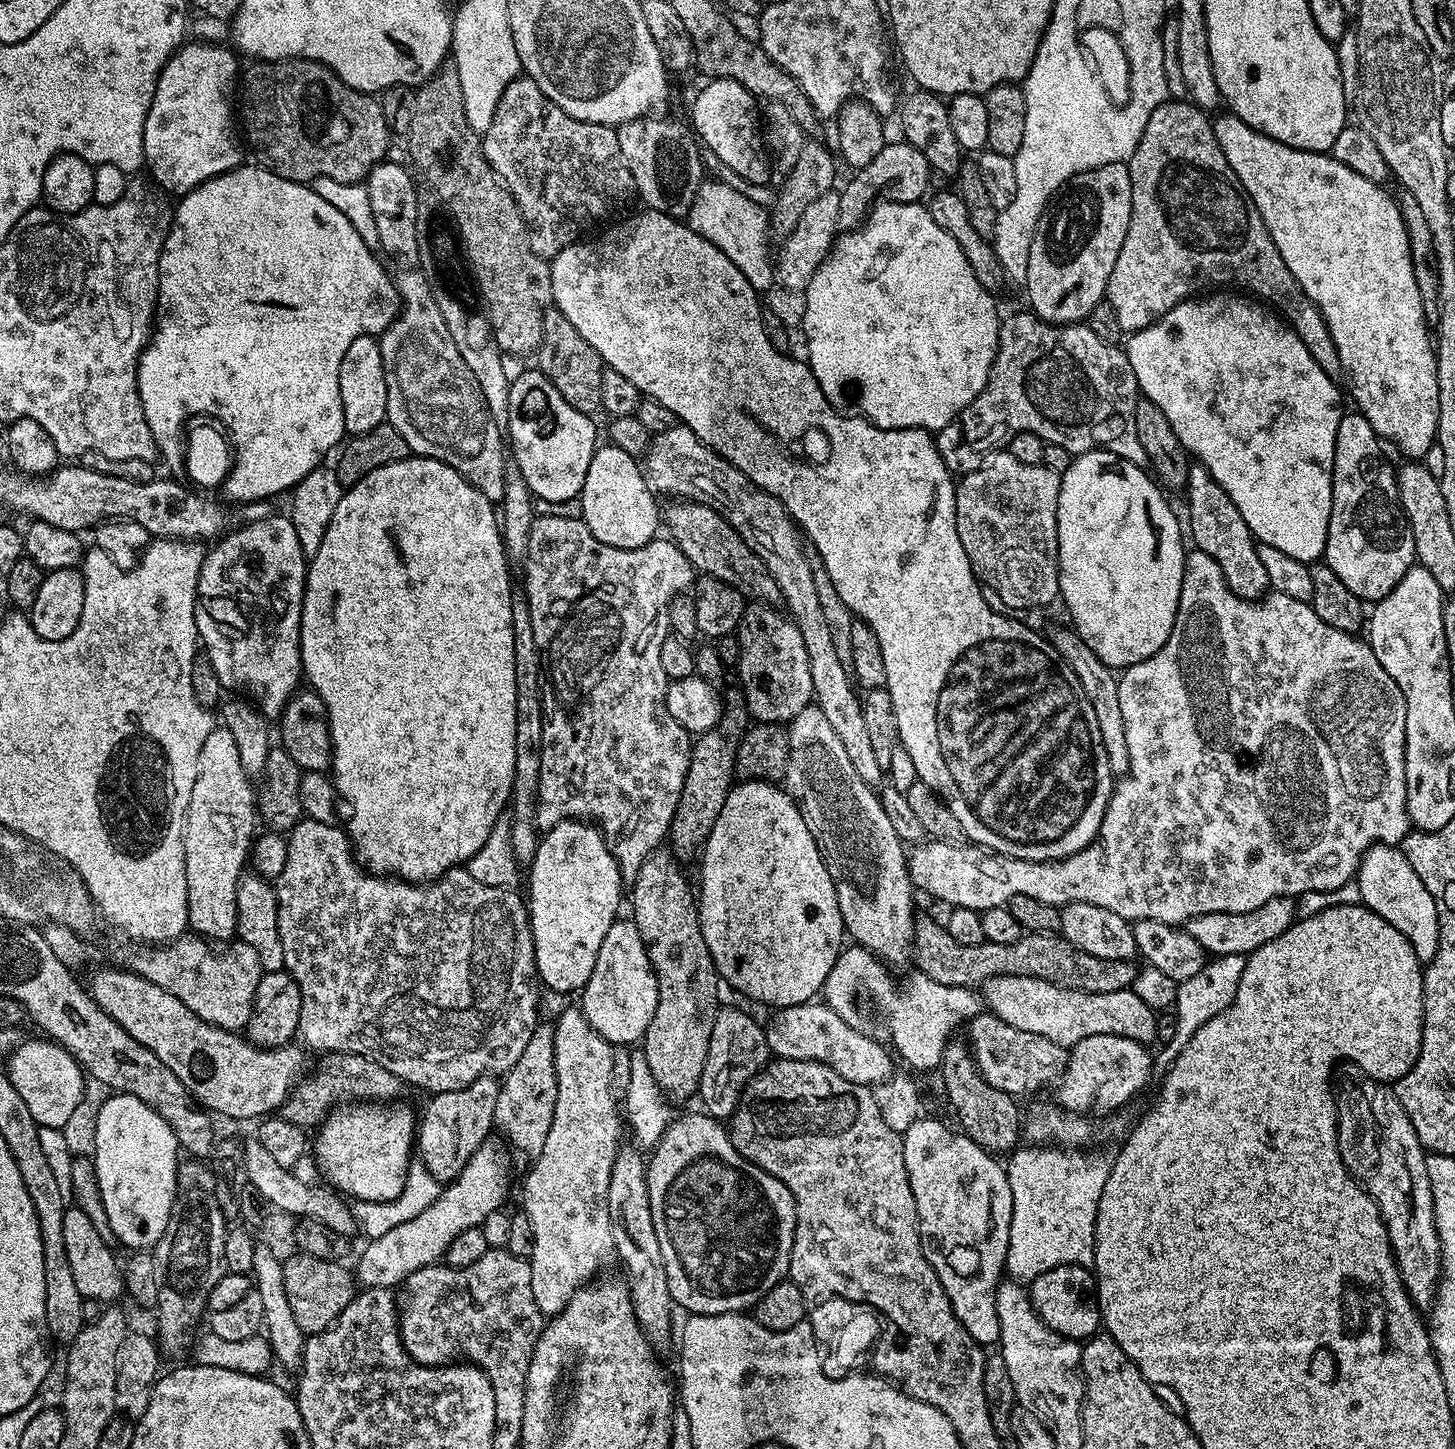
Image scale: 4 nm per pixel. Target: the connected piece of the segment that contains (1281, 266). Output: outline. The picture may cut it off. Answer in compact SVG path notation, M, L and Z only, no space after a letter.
M1169 98L1165 100L1148 116L1146 126L1141 130L1140 141L1126 161L1130 182L1132 183L1132 213L1130 214L1130 224L1126 230L1126 238L1122 242L1122 250L1118 250L1118 262L1114 262L1114 270L1108 279L1108 290L1106 293L1106 304L1112 307L1112 312L1116 315L1117 326L1124 331L1124 334L1137 332L1140 328L1144 328L1147 324L1152 323L1153 320L1157 320L1159 316L1163 316L1164 313L1170 311L1175 304L1181 304L1183 300L1189 299L1193 294L1204 290L1199 290L1199 288L1204 288L1207 284L1220 284L1216 286L1237 284L1238 287L1245 288L1248 291L1245 293L1251 294L1261 301L1269 300L1269 302L1264 301L1269 305L1277 304L1281 308L1279 311L1286 317L1287 323L1298 334L1298 338L1302 338L1302 346L1306 346L1306 350L1310 350L1310 358L1314 358L1314 362L1318 362L1318 366L1322 366L1322 370L1327 376L1339 377L1342 369L1338 358L1338 346L1334 346L1334 338L1330 338L1330 330L1326 326L1326 318L1322 318L1322 314L1313 306L1310 298L1306 298L1302 286L1298 286L1294 274L1290 274L1286 262L1282 262L1282 254L1278 254L1278 250L1274 246L1274 242L1270 238L1262 218L1258 215L1256 209L1252 207L1248 197L1244 195L1234 170L1230 170L1230 164L1226 162L1226 158L1212 133L1209 117L1206 118L1204 116L1207 115L1187 99L1173 100Z

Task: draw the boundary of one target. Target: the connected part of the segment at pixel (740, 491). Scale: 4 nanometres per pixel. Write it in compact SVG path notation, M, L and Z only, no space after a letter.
M679 422L649 439L648 451L642 457L642 471L648 487L657 493L665 492L672 496L668 498L701 504L726 518L726 522L734 526L742 542L746 542L746 546L750 546L750 550L754 550L756 557L764 563L770 578L778 582L783 603L788 603L787 611L794 617L795 626L802 634L802 642L806 642L806 658L810 658L810 682L815 707L826 714L826 719L838 734L850 763L854 765L854 770L858 770L858 778L862 778L862 782L867 784L879 785L882 770L870 743L870 733L866 731L866 721L862 719L861 697L849 671L838 662L829 627L826 626L821 603L818 602L801 533L791 516L780 505L780 500L764 492L758 485L751 484L742 470L720 457L713 448L706 447L692 431Z

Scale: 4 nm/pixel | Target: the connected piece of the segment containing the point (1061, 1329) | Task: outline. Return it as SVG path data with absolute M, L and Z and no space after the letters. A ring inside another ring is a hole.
M1067 1264L1046 1270L1046 1274L1038 1274L1038 1278L1032 1281L1030 1295L1032 1307L1042 1318L1042 1322L1046 1322L1046 1326L1050 1326L1058 1334L1069 1336L1077 1342L1097 1335L1102 1321L1094 1291L1094 1276L1089 1269L1079 1268L1077 1264Z

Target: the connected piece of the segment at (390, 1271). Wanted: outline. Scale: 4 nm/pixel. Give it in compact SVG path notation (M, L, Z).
M485 1142L466 1162L462 1174L451 1184L440 1189L440 1196L429 1208L422 1210L412 1220L386 1230L386 1234L369 1239L360 1261L354 1267L354 1280L364 1288L395 1289L407 1276L419 1268L427 1268L439 1261L448 1249L448 1243L462 1230L481 1227L487 1216L492 1216L508 1196L508 1180L500 1165L500 1152Z

